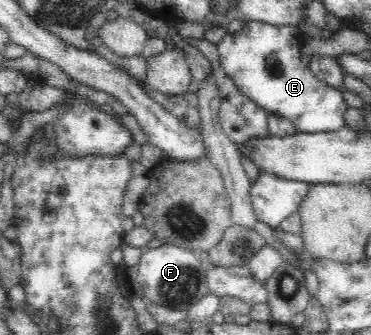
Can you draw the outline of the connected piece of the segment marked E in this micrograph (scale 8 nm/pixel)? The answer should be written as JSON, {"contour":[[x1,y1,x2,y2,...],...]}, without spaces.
{"contour":[[246,21,242,29,232,34,224,34,220,42,215,43,219,64,224,73,234,81,237,89,252,99,266,112,283,116,294,124,299,132,321,133,340,130,346,126,344,112,349,106,344,100,342,90,336,89,319,80,310,71,308,64,300,61,300,38,297,26,274,26,266,22]]}

